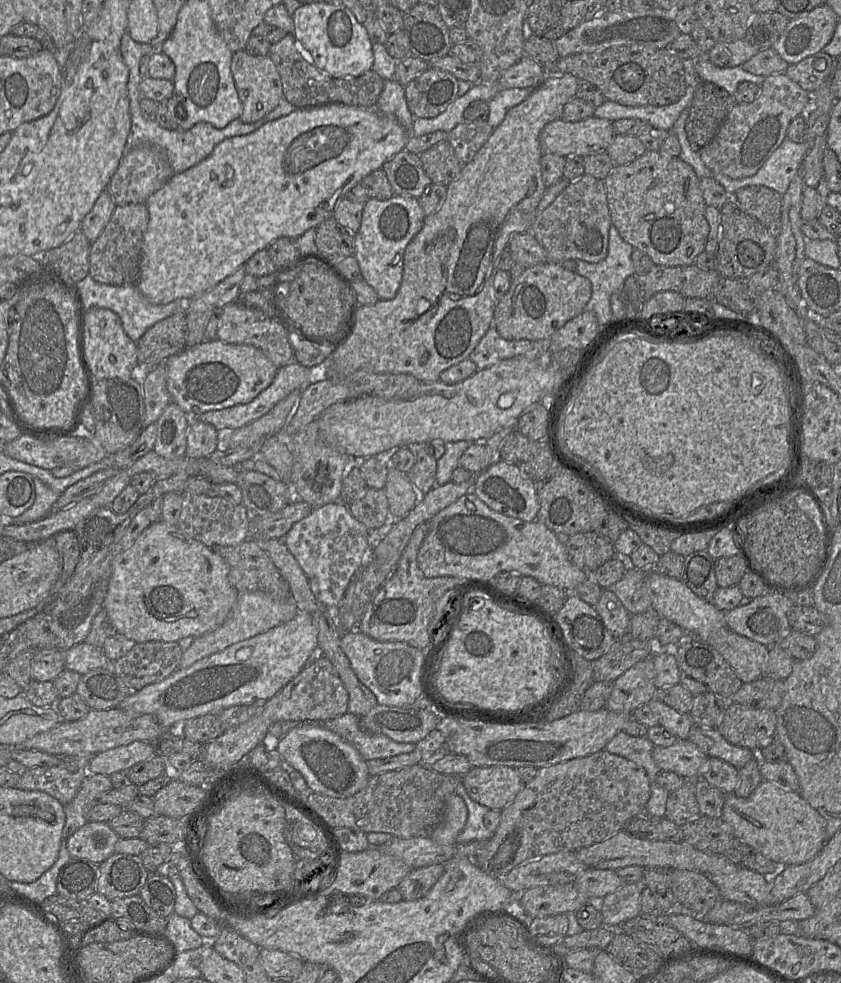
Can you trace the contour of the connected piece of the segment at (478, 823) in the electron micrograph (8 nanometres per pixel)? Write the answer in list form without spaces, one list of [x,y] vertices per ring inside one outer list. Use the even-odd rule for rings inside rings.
[[[460,777],[460,781],[457,783],[455,793],[464,800],[468,810],[466,824],[457,835],[456,842],[467,843],[471,841],[489,840],[493,833],[484,825],[483,817],[490,809],[470,798],[463,785],[462,777]]]

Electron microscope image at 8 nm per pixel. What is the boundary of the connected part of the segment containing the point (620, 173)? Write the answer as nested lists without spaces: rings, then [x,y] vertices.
[[[647,151],[628,164],[614,166],[604,185],[612,225],[625,242],[647,254],[655,265],[689,266],[705,251],[709,224],[700,179],[679,157]]]

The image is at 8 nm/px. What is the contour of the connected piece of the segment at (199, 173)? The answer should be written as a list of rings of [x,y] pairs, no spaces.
[[[325,104],[310,108],[296,108],[289,115],[267,122],[249,134],[224,139],[215,146],[207,158],[182,173],[174,174],[162,188],[152,194],[145,202],[149,213],[149,223],[143,238],[137,288],[150,303],[155,305],[166,305],[176,300],[191,300],[213,289],[225,278],[232,275],[257,251],[267,249],[278,238],[297,239],[310,228],[317,228],[321,223],[319,223],[319,219],[310,219],[310,213],[318,212],[318,207],[326,211],[333,211],[352,187],[361,184],[367,175],[381,169],[387,160],[404,150],[408,138],[409,133],[399,122],[394,117],[389,117],[378,111],[376,105],[374,107],[356,107],[343,104]]]

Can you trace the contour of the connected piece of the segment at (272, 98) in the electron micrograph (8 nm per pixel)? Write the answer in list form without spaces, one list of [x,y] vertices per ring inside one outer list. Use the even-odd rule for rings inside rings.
[[[246,50],[237,51],[232,56],[231,72],[243,106],[239,118],[243,123],[260,120],[275,109],[284,97],[280,75],[269,56],[253,56]]]

